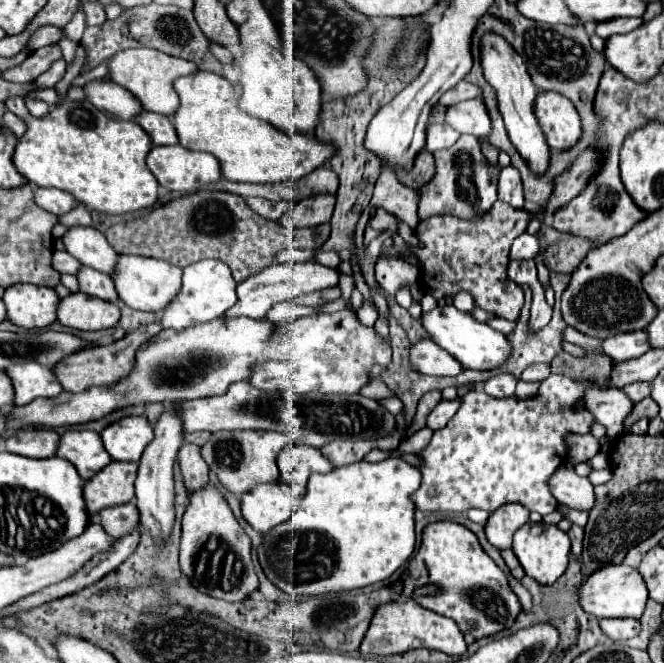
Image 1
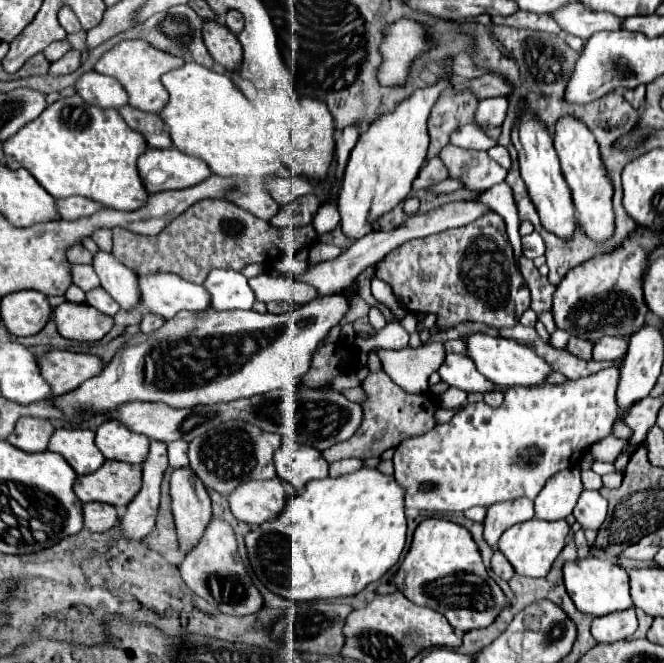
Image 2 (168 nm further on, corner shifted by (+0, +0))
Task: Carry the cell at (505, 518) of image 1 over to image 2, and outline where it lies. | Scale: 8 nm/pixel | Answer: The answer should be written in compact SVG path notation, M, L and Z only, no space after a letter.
M514 499L506 503L496 503L488 507L488 515L484 519L484 539L492 549L496 549L500 535L522 521L528 521L534 517L534 505L528 499Z

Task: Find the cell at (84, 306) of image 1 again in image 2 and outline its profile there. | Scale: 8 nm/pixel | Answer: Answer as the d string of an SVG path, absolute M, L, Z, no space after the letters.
M64 301L54 309L54 321L62 337L76 341L100 341L114 325L114 319L104 317L98 309L70 301Z

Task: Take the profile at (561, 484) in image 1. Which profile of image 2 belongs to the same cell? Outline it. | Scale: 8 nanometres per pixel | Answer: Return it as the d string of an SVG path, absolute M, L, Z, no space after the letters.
M584 489L576 501L574 517L582 525L582 529L598 531L602 521L606 519L606 501L598 491Z

